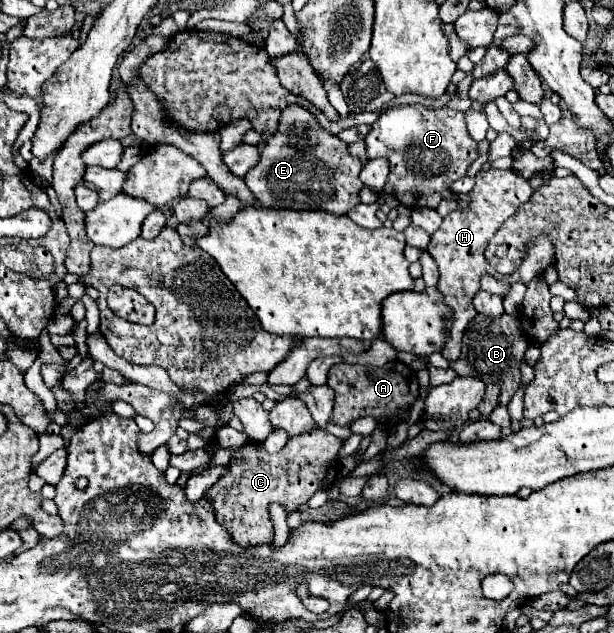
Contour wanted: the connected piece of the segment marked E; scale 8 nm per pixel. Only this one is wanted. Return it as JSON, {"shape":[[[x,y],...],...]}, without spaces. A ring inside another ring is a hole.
{"shape":[[[290,119],[294,128],[306,129],[306,146],[296,146],[288,136],[274,134],[266,140],[262,148],[260,162],[246,174],[244,182],[264,208],[282,208],[282,210],[326,210],[336,216],[348,214],[360,200],[360,180],[358,174],[362,164],[358,158],[346,152],[346,144],[334,134],[305,123],[305,119]]]}

